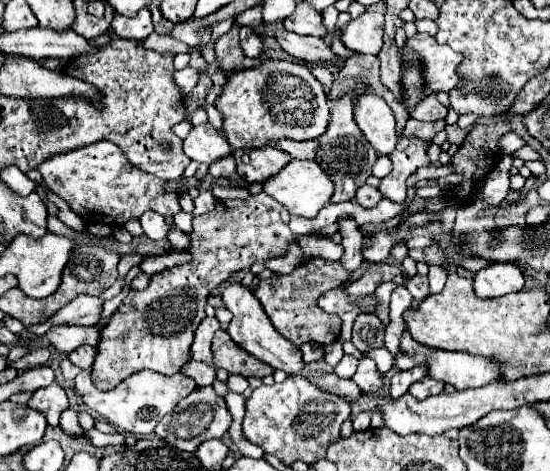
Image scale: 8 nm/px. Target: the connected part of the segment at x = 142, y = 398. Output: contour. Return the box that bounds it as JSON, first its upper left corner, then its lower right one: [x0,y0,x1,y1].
[74,370,196,436]

